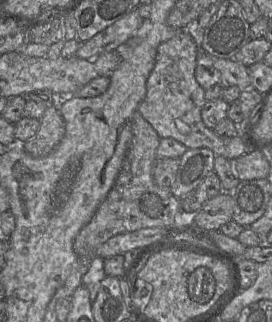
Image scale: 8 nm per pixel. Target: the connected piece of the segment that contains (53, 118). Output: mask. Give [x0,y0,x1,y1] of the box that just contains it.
[21,105,65,157]

